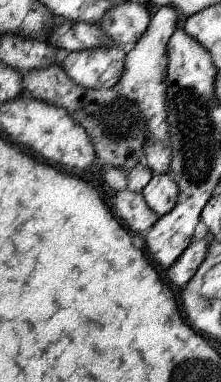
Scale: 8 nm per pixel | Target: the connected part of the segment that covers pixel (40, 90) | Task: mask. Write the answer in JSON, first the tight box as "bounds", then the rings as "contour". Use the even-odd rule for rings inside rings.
{"bounds":[21,63,150,171],"contour":[[[56,63],[46,69],[32,69],[21,76],[26,94],[66,109],[70,117],[84,127],[93,142],[99,164],[129,171],[137,162],[144,160],[143,143],[150,138],[146,131],[146,121],[140,107],[134,101],[116,95],[116,88],[83,88],[68,77],[61,64]]]}

